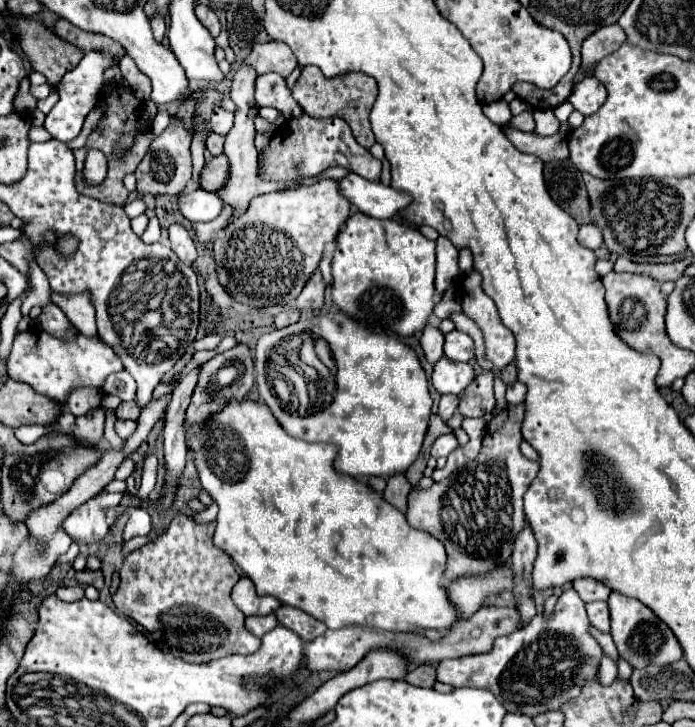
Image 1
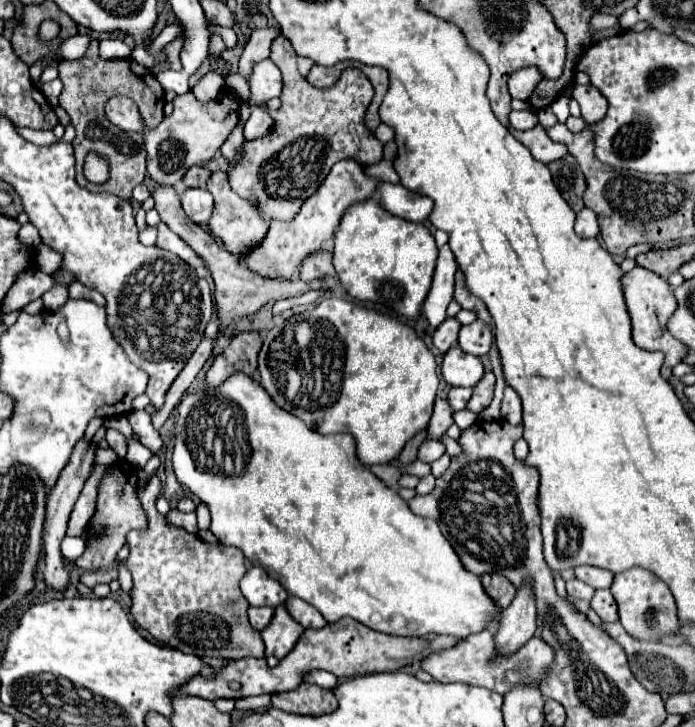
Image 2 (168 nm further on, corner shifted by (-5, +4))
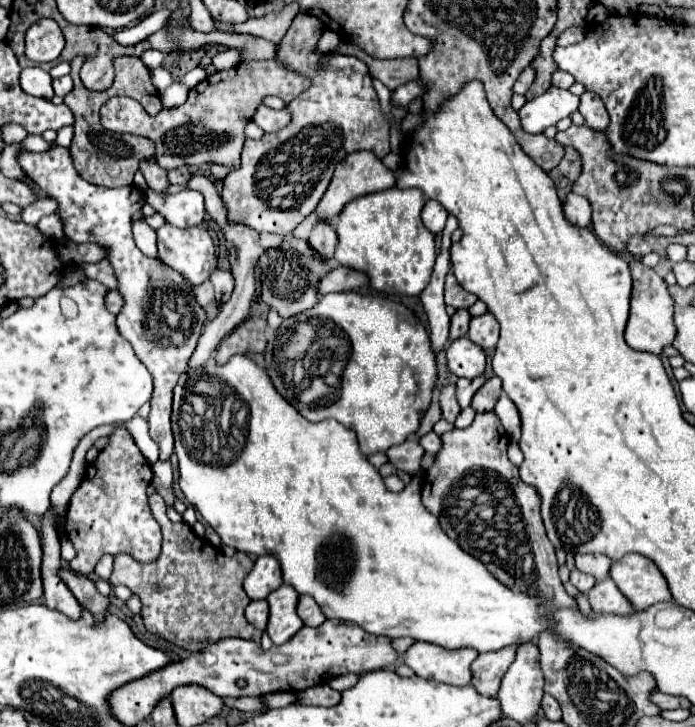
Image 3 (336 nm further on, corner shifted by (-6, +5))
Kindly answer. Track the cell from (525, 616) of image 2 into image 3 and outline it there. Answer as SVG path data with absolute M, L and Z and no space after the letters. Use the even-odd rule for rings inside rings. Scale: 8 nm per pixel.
M508 645L498 651L480 653L472 663L472 685L482 693L494 697L500 687L500 679L516 657L518 645Z

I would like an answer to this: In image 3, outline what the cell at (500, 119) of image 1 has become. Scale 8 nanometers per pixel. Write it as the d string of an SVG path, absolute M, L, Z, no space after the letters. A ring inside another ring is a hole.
M550 87L542 97L526 101L518 115L526 133L542 133L546 127L556 125L562 117L578 111L578 105L578 95L572 95L570 91L558 87Z

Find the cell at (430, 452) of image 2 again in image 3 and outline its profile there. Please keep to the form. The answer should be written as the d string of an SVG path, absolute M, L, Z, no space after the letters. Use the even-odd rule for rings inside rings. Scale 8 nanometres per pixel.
M404 441L402 445L398 447L390 447L386 451L388 459L392 461L392 465L400 471L406 471L410 475L414 475L418 469L420 469L420 461L424 457L424 449L418 441Z

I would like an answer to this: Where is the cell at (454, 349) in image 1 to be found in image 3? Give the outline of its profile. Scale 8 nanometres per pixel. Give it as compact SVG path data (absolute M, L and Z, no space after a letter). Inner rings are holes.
M484 313L482 317L474 317L470 321L468 339L472 343L476 343L478 347L482 347L484 351L494 349L494 345L498 341L498 321L490 313Z

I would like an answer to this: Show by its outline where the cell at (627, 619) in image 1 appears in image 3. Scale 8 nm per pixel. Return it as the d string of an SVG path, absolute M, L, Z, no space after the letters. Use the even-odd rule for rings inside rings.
M630 553L616 561L610 569L620 593L634 605L634 611L642 611L656 603L672 601L668 583L660 569L646 557Z

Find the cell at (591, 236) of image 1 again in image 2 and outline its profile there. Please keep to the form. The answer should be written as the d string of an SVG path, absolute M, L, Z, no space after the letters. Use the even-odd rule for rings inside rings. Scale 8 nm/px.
M583 208L575 218L575 232L583 238L595 238L599 234L599 222L593 210Z

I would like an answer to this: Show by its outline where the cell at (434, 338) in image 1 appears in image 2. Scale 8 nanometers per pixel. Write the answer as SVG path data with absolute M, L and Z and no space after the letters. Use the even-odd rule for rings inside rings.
M447 318L447 320L435 330L433 344L445 354L451 346L455 346L455 342L457 342L457 334L459 334L459 328L461 328L461 324L457 322L457 318Z

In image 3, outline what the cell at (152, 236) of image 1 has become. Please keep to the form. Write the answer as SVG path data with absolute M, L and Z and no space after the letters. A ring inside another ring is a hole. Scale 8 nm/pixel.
M138 217L132 221L132 233L138 249L148 257L156 257L156 231L148 227L144 217Z

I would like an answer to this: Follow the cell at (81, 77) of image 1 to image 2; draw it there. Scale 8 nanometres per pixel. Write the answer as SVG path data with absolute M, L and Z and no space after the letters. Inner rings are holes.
M121 38L101 40L99 50L101 50L103 58L127 58L127 56L131 56L131 48Z

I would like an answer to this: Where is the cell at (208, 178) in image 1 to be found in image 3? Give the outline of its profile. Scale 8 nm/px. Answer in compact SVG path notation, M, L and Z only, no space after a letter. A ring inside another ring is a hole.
M180 167L180 169L172 169L172 171L168 171L168 181L172 183L172 185L186 185L188 181L190 181L190 177L192 177L192 173L188 171L188 167Z

